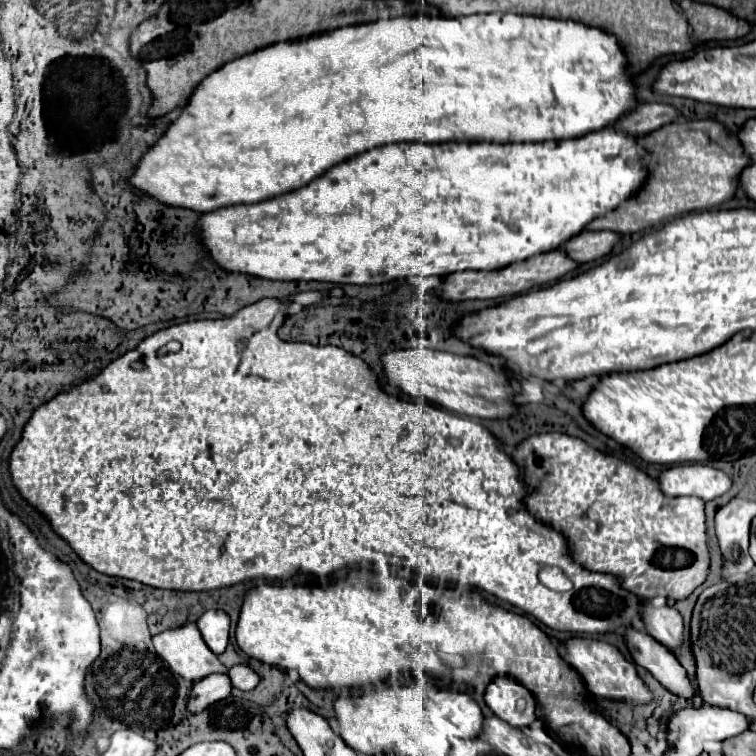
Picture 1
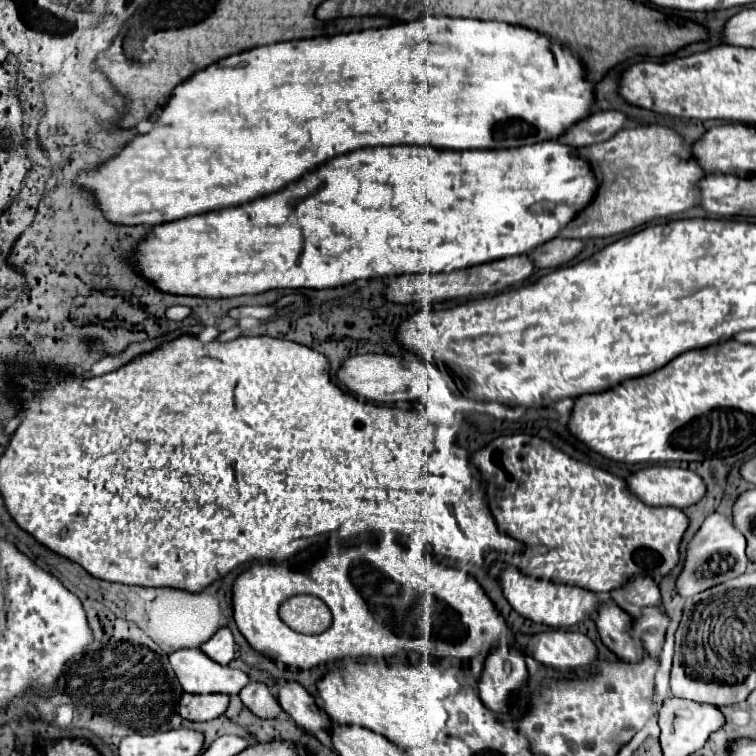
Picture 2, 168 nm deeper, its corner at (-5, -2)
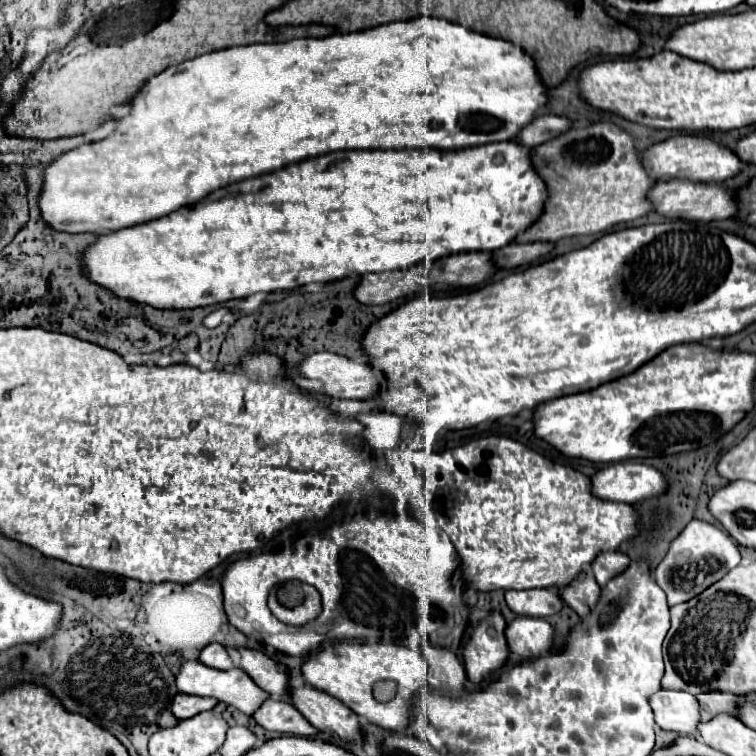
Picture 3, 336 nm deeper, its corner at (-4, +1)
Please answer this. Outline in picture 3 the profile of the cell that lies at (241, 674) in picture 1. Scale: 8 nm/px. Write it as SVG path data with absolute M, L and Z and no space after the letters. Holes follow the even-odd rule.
M266 698L260 708L252 714L256 724L260 724L266 730L282 732L282 734L294 734L294 736L316 736L318 730L302 718L302 714L296 710L290 702L280 702L274 698Z

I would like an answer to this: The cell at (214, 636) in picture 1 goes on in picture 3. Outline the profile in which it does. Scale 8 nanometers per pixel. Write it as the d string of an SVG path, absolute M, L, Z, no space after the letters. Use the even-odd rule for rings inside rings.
M220 642L208 644L208 646L200 652L200 662L206 664L206 666L210 666L210 668L216 668L216 670L230 670L230 668L234 668L234 662L232 662L232 658L228 656L226 646L220 644Z

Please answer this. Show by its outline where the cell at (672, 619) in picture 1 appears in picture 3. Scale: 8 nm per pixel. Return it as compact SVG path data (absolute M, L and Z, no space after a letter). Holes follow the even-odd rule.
M614 552L614 554L600 554L598 562L594 562L594 576L596 582L604 588L612 578L622 576L630 568L632 560L624 552Z

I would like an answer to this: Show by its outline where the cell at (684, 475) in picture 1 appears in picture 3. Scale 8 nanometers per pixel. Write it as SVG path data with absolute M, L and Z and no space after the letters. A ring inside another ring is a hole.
M618 462L592 476L592 490L598 498L636 504L656 498L668 490L668 478L646 464Z

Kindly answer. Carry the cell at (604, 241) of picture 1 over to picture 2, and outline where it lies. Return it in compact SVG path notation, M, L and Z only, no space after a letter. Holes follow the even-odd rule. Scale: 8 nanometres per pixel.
M551 239L547 245L539 245L539 249L527 253L527 257L531 257L531 263L537 269L555 269L569 263L583 245L585 243L579 239Z

